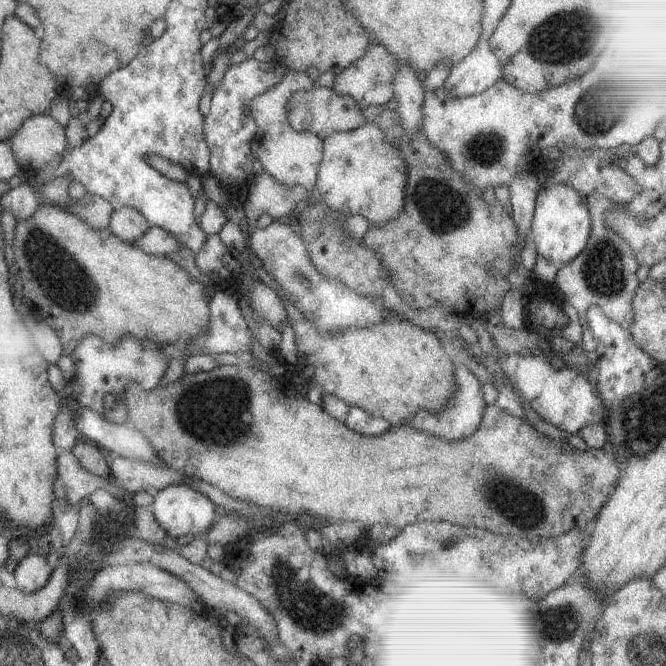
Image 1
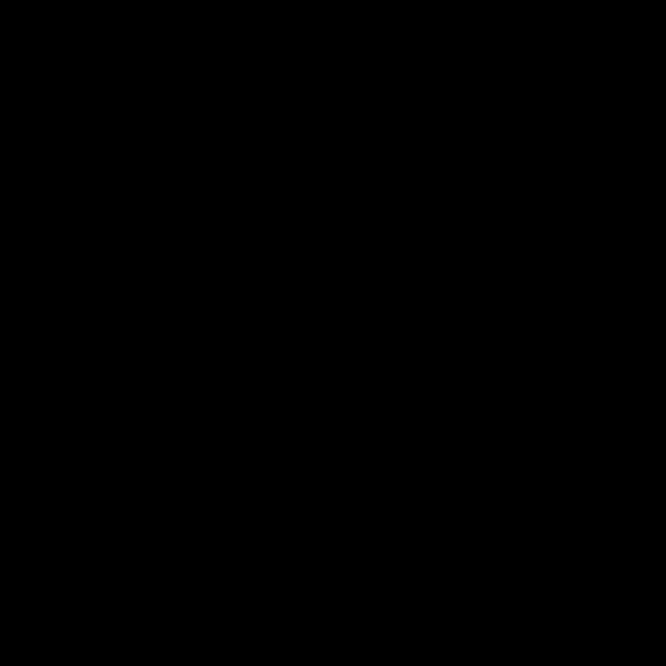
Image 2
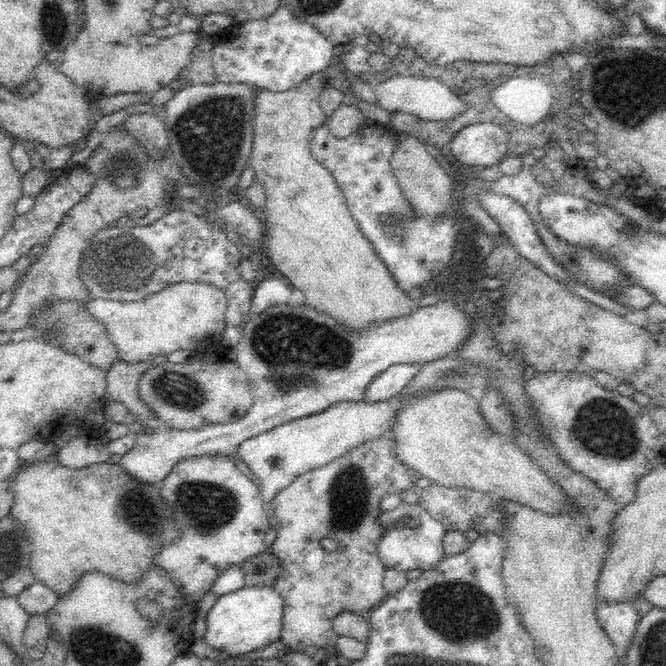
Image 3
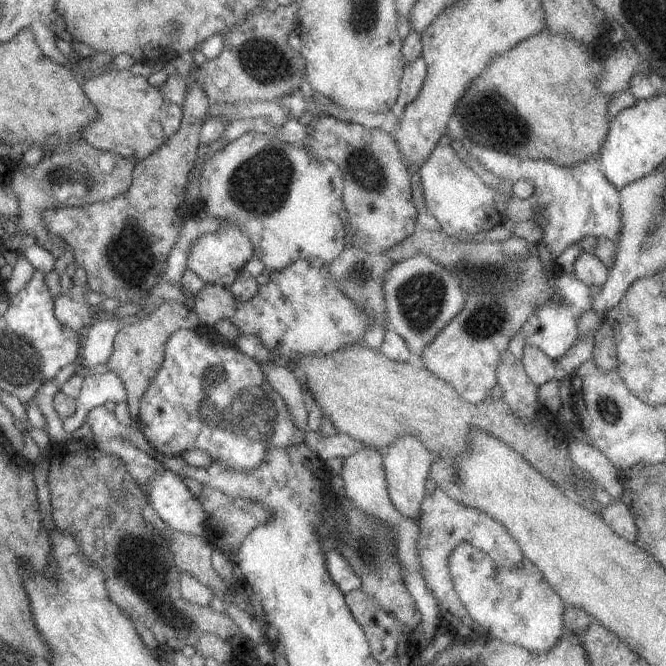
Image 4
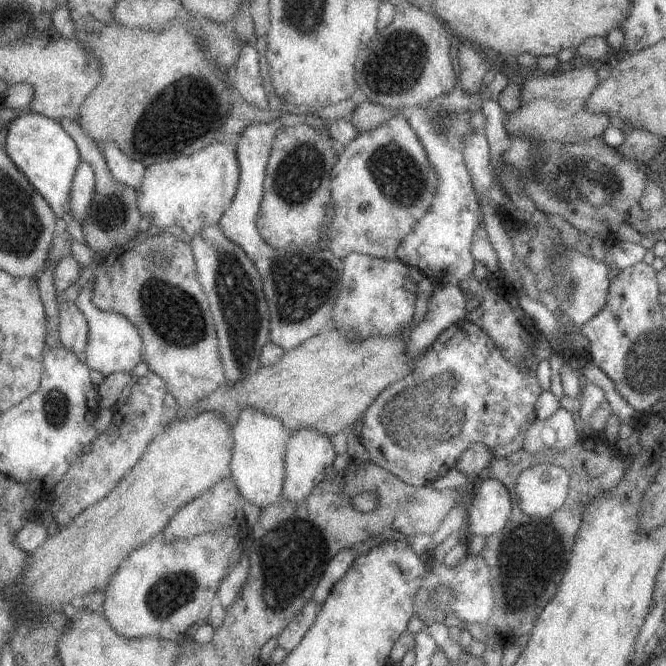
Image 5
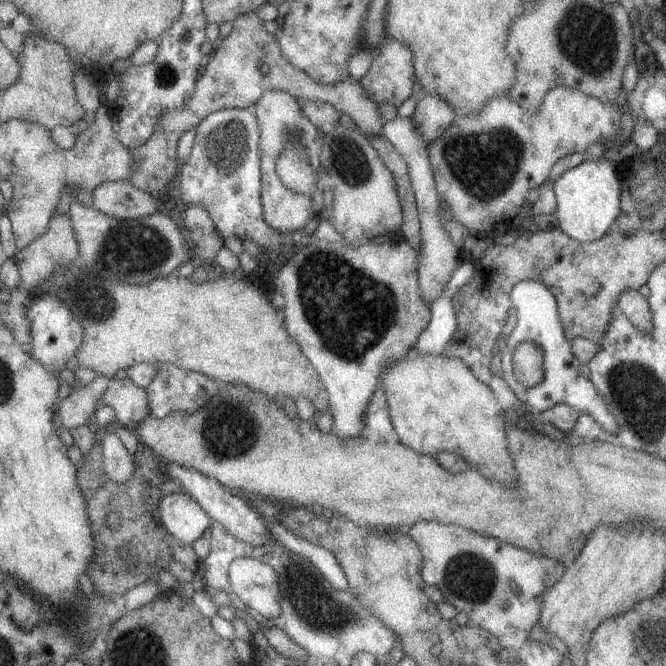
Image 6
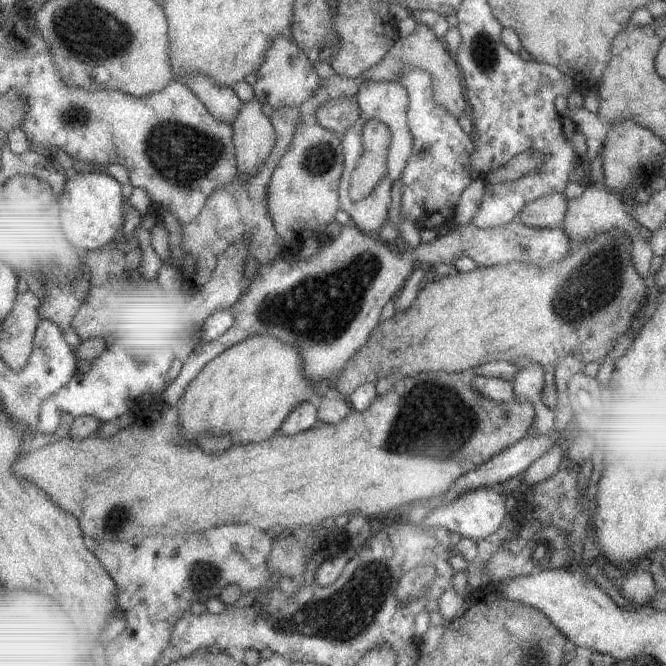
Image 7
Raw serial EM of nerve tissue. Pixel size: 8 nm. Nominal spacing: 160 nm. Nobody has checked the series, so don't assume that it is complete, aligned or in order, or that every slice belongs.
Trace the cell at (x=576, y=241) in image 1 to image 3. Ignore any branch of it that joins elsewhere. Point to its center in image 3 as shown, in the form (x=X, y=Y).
(x=244, y=620)

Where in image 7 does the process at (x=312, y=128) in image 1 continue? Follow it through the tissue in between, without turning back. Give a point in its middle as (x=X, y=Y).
(x=339, y=115)

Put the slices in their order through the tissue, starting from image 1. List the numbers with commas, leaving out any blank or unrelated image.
1, 7, 6, 3, 5, 4

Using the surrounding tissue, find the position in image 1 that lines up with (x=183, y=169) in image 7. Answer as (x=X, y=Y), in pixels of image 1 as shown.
(x=482, y=169)

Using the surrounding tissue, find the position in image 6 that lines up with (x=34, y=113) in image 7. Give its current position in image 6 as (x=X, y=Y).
(x=631, y=113)

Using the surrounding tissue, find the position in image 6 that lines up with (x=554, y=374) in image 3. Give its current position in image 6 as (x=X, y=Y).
(x=417, y=543)

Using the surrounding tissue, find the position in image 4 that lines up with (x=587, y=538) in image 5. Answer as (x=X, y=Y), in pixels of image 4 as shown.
(x=78, y=538)

